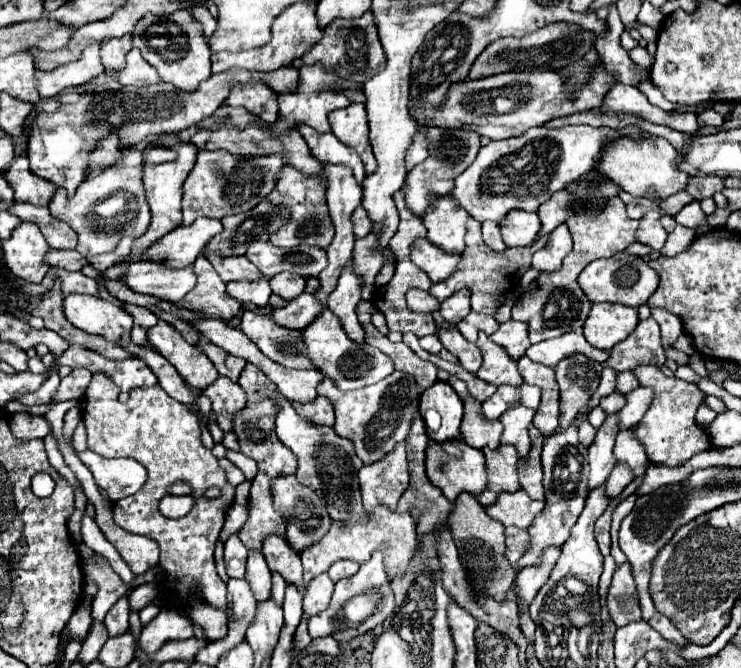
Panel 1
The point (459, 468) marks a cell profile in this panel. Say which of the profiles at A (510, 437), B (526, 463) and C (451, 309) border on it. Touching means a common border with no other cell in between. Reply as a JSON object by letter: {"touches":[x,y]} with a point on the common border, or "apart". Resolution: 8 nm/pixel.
{"A":"apart","B":"apart","C":"apart"}

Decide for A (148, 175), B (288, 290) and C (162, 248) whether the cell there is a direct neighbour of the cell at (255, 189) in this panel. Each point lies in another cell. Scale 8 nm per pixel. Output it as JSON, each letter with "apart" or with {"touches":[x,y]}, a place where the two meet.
{"A":{"touches":[182,188]},"B":"apart","C":{"touches":[198,217]}}

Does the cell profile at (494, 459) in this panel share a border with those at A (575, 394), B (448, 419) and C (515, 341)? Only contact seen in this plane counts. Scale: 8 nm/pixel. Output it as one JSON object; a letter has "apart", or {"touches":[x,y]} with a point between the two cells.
{"A":"apart","B":"apart","C":"apart"}

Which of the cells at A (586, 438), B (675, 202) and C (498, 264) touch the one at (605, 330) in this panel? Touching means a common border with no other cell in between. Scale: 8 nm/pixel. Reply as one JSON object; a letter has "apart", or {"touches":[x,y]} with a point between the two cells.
{"A":"apart","B":"apart","C":"apart"}

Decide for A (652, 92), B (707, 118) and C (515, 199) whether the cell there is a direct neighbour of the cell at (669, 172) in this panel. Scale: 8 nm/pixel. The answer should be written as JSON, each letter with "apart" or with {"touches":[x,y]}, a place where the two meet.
{"A":"apart","B":"apart","C":{"touches":[617,141]}}

